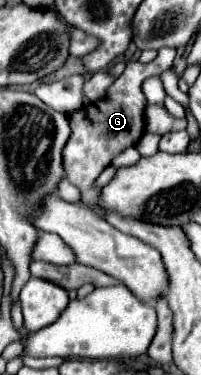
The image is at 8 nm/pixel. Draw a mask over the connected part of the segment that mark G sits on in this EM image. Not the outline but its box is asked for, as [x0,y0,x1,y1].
[64,48,176,206]

